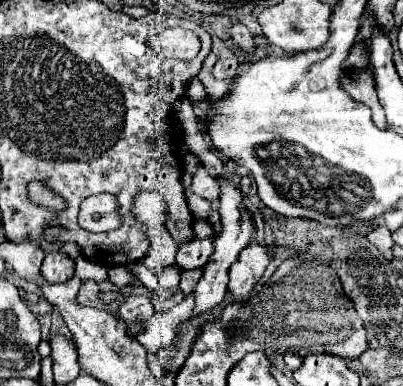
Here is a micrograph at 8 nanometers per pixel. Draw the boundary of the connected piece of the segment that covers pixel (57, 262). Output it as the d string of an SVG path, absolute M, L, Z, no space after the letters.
M48 252L42 262L42 276L50 282L66 282L74 276L74 260L64 252Z

